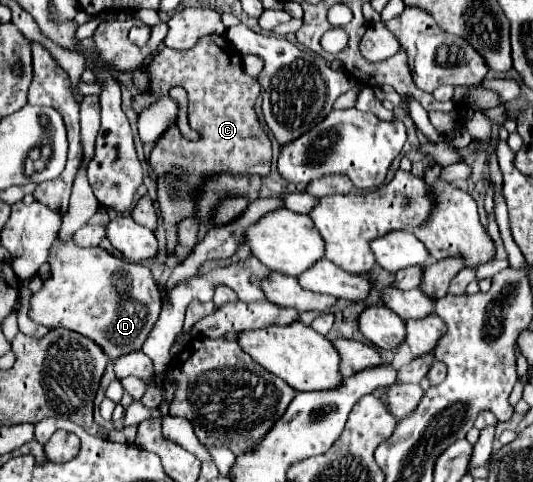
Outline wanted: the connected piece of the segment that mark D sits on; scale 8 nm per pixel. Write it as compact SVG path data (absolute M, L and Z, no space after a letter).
M56 237L50 247L48 263L50 263L50 279L46 279L42 283L42 289L30 297L30 305L28 305L28 317L34 323L44 325L48 329L62 327L80 333L92 339L110 357L110 361L116 361L122 355L142 349L142 343L148 339L148 333L158 321L160 301L162 301L162 293L146 265L126 263L110 255L102 247L78 247L74 239L62 241L60 237Z

